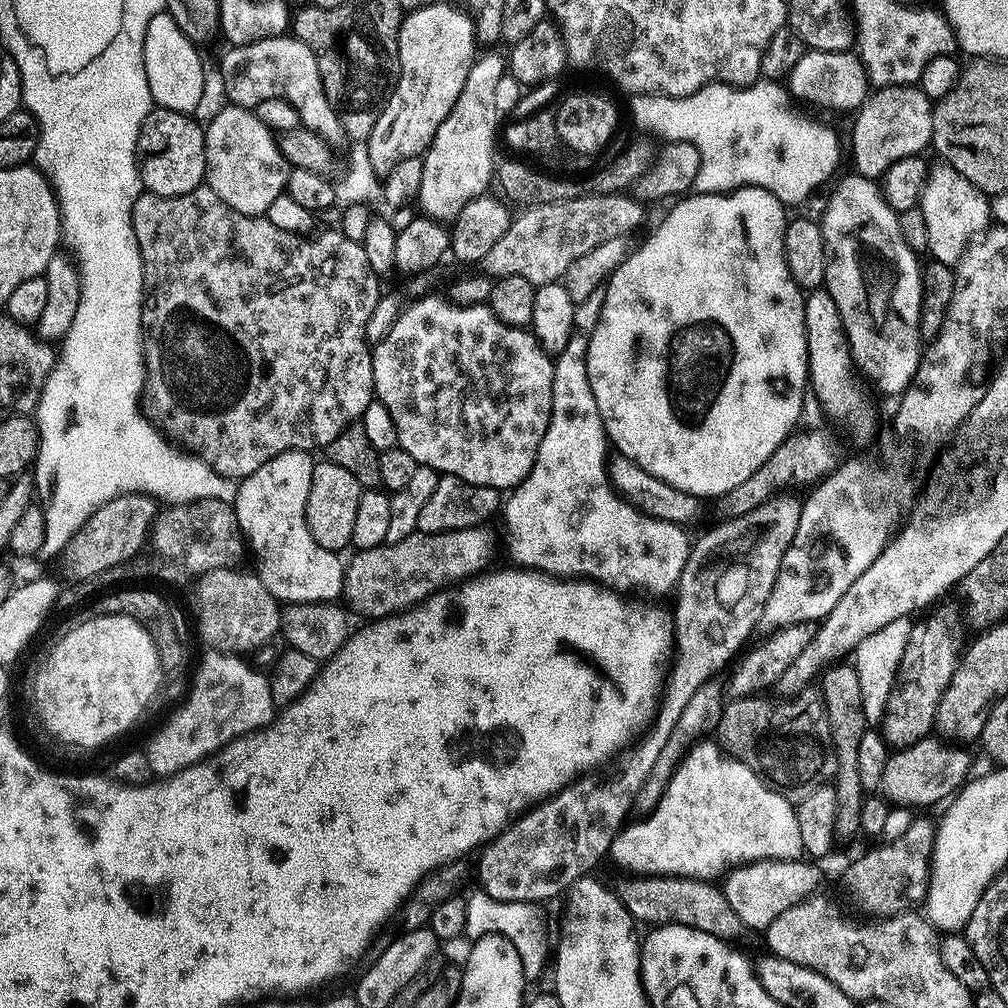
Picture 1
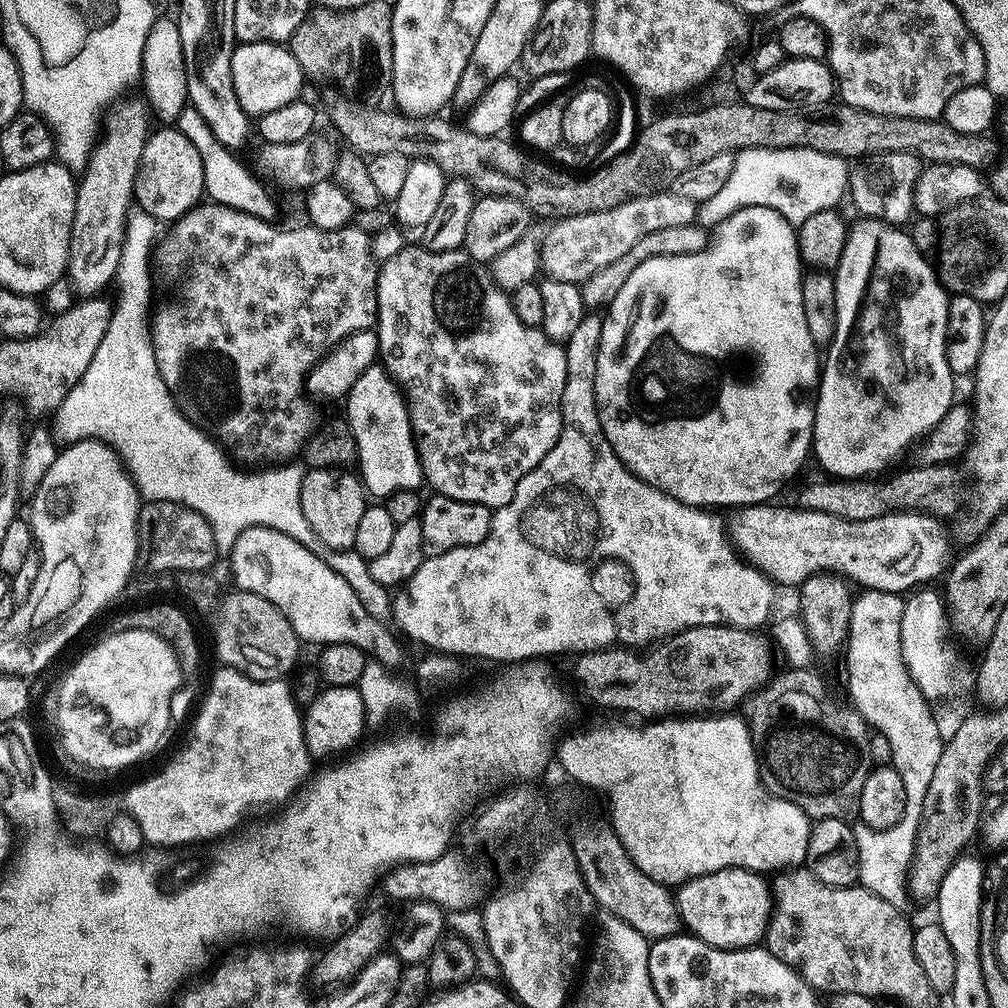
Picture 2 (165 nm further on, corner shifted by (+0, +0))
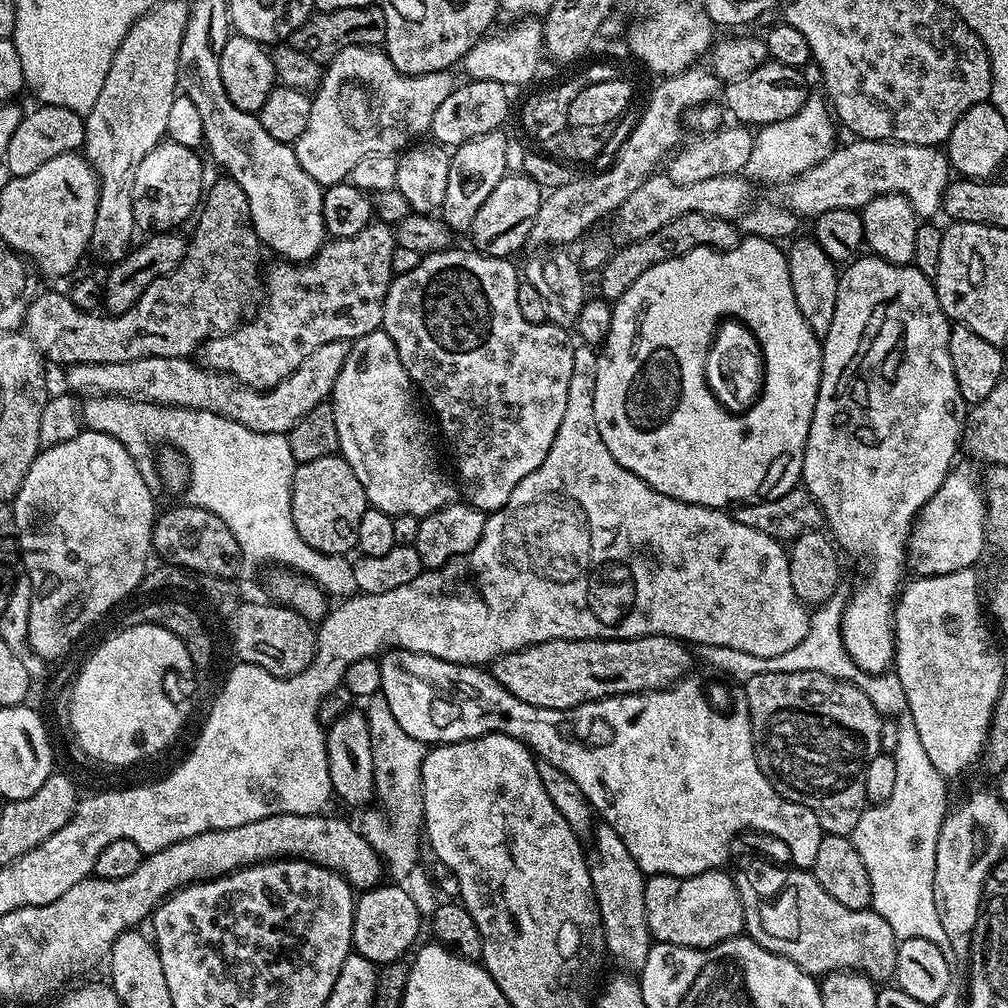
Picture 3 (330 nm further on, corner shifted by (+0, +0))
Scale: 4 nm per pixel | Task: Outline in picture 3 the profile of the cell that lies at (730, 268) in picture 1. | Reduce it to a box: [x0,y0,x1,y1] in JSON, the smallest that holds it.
[594,235,824,510]

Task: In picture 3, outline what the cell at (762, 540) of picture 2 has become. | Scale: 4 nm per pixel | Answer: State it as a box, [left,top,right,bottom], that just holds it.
[906,463,987,576]

